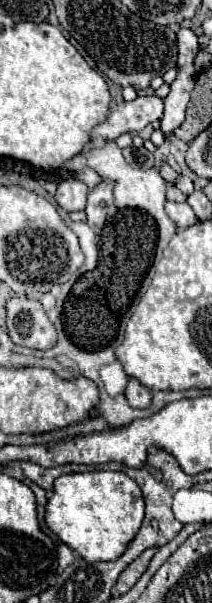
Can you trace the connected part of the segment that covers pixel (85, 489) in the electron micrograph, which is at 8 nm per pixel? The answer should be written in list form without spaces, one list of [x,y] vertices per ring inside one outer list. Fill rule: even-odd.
[[[89,471],[55,479],[45,519],[57,537],[85,561],[115,561],[137,535],[143,515],[143,493],[131,477],[123,471]]]

